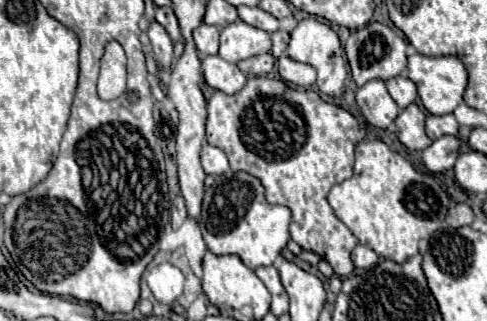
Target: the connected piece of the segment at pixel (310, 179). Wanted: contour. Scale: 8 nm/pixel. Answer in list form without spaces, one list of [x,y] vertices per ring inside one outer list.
[[[249,77],[247,83],[245,83],[245,87],[243,87],[239,93],[235,93],[235,95],[227,95],[227,93],[223,93],[223,91],[215,91],[215,93],[211,95],[211,99],[207,101],[207,123],[205,123],[205,125],[207,125],[207,143],[225,151],[233,173],[245,171],[245,173],[257,177],[257,179],[261,181],[261,185],[265,187],[265,199],[267,199],[267,203],[271,203],[271,205],[287,205],[287,207],[291,209],[291,225],[289,225],[291,239],[293,239],[301,249],[313,251],[313,253],[317,253],[321,259],[329,261],[337,275],[341,275],[341,277],[351,275],[353,269],[355,269],[355,265],[353,265],[353,261],[351,261],[351,251],[353,251],[353,247],[357,245],[357,237],[335,217],[333,209],[331,209],[329,203],[327,203],[327,193],[329,193],[329,189],[331,189],[335,183],[341,183],[341,181],[345,181],[345,179],[349,179],[349,177],[353,175],[353,161],[355,161],[353,149],[355,149],[355,145],[357,145],[359,141],[365,139],[365,129],[359,127],[357,119],[355,119],[349,111],[345,111],[343,107],[337,107],[337,105],[333,105],[333,103],[323,101],[315,91],[297,89],[297,87],[293,87],[293,85],[287,85],[287,83],[277,81],[277,79],[271,79],[271,77]]]

